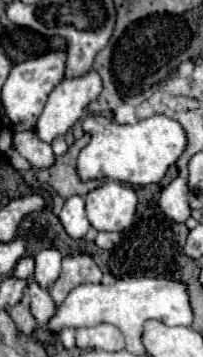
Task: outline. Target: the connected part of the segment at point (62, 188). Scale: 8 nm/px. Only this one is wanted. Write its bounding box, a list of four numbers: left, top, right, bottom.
[37,133,103,199]

